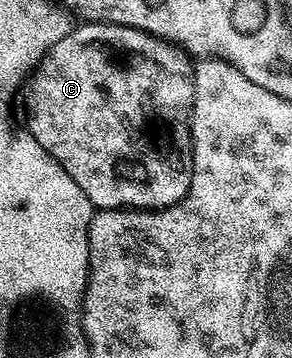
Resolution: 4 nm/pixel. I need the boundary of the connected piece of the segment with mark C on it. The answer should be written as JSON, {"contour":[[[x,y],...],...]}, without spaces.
{"contour":[[[82,23],[79,29],[78,26],[71,28],[70,33],[64,35],[64,39],[60,39],[60,43],[56,43],[46,52],[42,62],[39,63],[29,80],[25,82],[25,128],[30,130],[30,134],[34,136],[36,143],[40,143],[40,147],[44,147],[44,151],[48,151],[52,155],[52,159],[56,159],[56,163],[60,163],[60,167],[64,167],[64,171],[68,171],[68,175],[72,175],[72,183],[76,183],[76,187],[80,187],[80,191],[84,191],[84,195],[88,195],[90,204],[94,206],[95,210],[166,209],[169,205],[174,205],[177,201],[183,201],[186,198],[186,193],[190,189],[190,166],[186,163],[183,163],[183,165],[161,165],[158,162],[157,151],[152,146],[146,145],[146,136],[157,125],[167,125],[174,132],[175,151],[186,154],[191,152],[192,146],[188,122],[190,120],[190,108],[194,106],[194,66],[195,62],[185,48],[172,40],[166,40],[156,34],[145,33],[136,27],[108,25],[105,23]]]}

